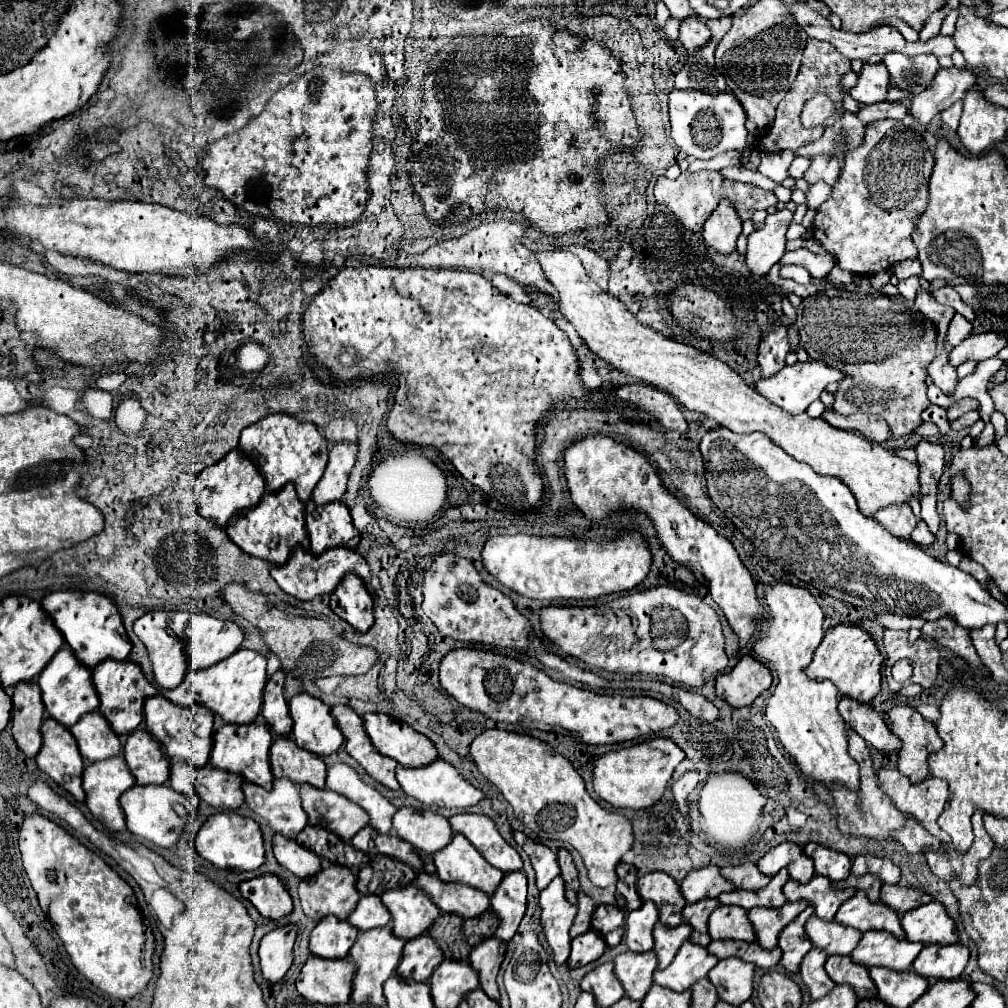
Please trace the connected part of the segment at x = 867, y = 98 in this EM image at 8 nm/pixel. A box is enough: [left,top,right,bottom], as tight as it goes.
[849,62,889,104]

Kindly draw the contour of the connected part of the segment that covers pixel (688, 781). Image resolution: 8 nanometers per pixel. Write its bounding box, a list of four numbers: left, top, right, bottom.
[671,772,699,818]

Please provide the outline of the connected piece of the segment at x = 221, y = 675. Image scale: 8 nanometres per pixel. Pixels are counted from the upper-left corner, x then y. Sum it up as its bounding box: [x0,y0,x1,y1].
[185,650,267,724]

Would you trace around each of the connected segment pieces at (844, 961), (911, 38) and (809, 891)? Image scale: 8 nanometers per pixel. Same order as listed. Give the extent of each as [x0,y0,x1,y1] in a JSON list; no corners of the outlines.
[[825,956,877,1000],[874,18,919,42],[783,876,855,920]]

